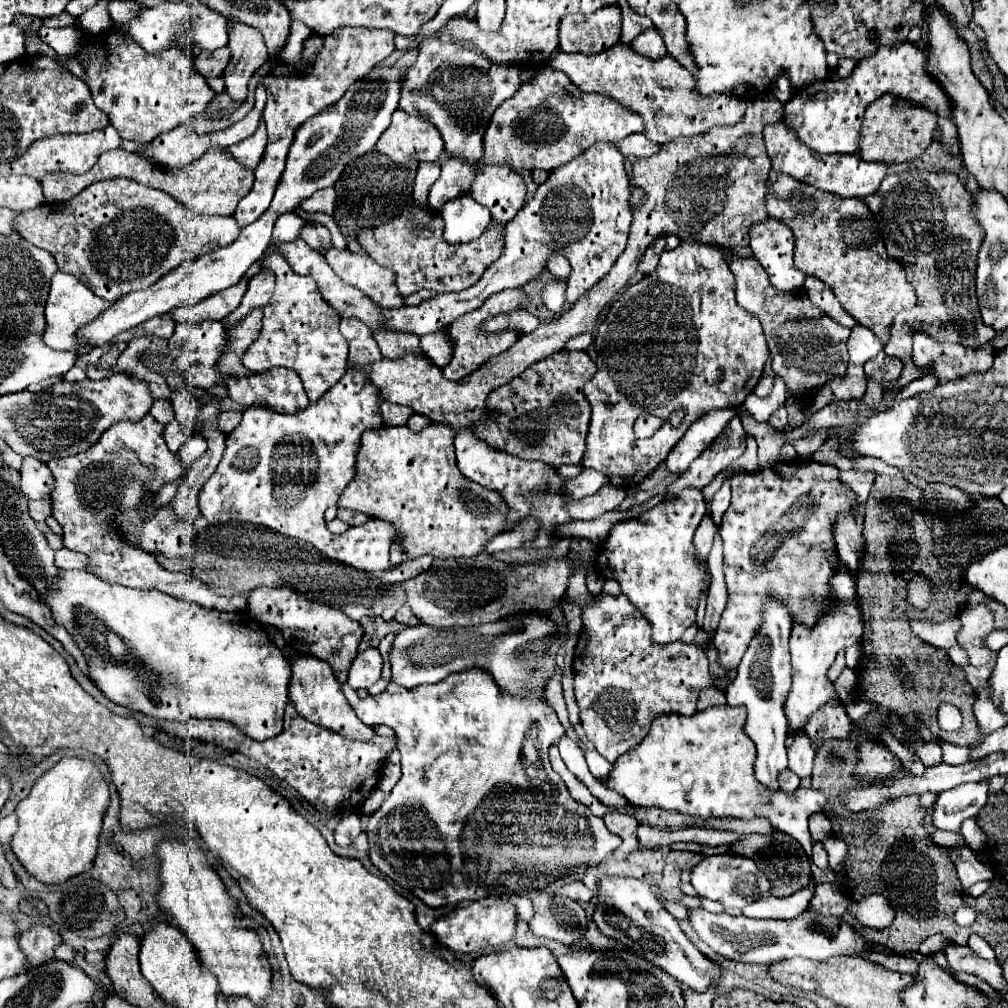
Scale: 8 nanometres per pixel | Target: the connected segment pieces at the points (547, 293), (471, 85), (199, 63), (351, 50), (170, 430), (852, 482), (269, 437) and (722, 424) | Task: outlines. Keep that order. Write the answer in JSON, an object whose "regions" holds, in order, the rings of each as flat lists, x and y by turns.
{"regions":[[[556,280,556,282,550,282,544,290,542,290,542,300,546,304,546,308,554,314,560,314,562,312,562,306,564,306,564,292,566,292,566,280]],[[424,38,418,46,418,58,412,66,406,68,406,78,402,80,402,94,400,94,400,108,408,114,420,114,422,118,430,120,444,138,444,150,454,156,462,156,468,160,482,156,482,134,486,122,490,120,492,112,508,100,522,84,522,66,508,62,508,64,494,64,484,54,478,54,466,46,456,46,454,42,442,42,438,38]],[[224,46,224,48,218,48,218,50,212,50,212,52,200,52,196,58,194,58,194,64,196,64,196,70,204,76,204,78,212,78,212,76,222,76,222,70,228,66,230,62,230,48]],[[346,26,346,28,334,30,334,34,324,38,324,48,318,54,314,66,308,72,304,72,306,76,310,74,310,77,288,78,267,75,263,78,262,82,265,87,269,88,268,92,270,92,270,96,268,96,268,118,264,118,266,130,268,130,268,144,266,144,262,160,256,166,254,186,240,200,240,204,234,212,234,220,238,222,240,228,258,220,258,216,262,216,262,212,270,206,276,184,282,176,282,170,284,170,284,164,286,164,286,154,288,154,290,142,294,140,296,128,302,122,306,122,310,116,318,114,326,106,340,100,344,96,344,92,358,78,364,78,376,64,380,64,392,52,394,52,394,32,378,30,378,28,350,28,350,26]],[[172,420,166,424,166,432,164,432,166,444,172,452,180,452,184,440,186,440,186,432,182,430,182,424,178,420]],[[848,470,840,476,840,480,856,494,856,498,858,498,856,512,858,512,864,506,868,494,870,494,870,488,876,480,876,474,874,472,862,472,862,470]],[[354,317,341,319,340,332,348,340,348,364,356,364,356,366,350,366,338,384,334,384,320,400,310,402,298,414,278,414,268,408,246,408,242,422,226,436,224,456,216,472,202,486,198,502,200,502,202,516,210,524,228,522,228,520,260,524,284,536,310,542,316,550,320,550,330,560,348,564,356,570,378,574,390,568,390,546,396,540,394,526,390,526,390,522,370,518,366,524,351,527,348,532,342,534,332,534,324,522,324,510,330,506,338,506,340,494,354,478,360,436,366,430,384,428,382,416,380,416,382,398,378,398,378,390,374,390,374,384,370,382,370,378,366,378,366,372,360,370,370,362,374,364,383,359,378,350,378,344,374,342,374,334,364,322,358,322]],[[710,410,700,420,696,420,684,438,670,450,666,458,666,466,670,472,684,472,726,428,730,418,736,416,736,410]]]}

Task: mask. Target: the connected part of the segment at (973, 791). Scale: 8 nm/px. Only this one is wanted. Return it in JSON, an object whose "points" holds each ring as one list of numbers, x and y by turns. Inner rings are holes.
{"points":[[982,780,942,792,932,814,934,826,940,830,960,830,960,824,966,818,976,818,986,806,990,796,988,788,988,780]]}

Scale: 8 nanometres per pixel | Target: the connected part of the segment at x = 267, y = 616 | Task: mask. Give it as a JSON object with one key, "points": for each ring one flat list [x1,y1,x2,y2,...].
{"points":[[260,586,260,588,250,590,248,610,260,624,278,628,282,632,286,644,292,650,298,650,298,652,310,654,310,656,318,656,318,658,326,660,328,664,332,662,338,682,346,682,350,662,356,658,358,646,364,636,364,630,358,622,350,620,344,612,340,612,328,604,310,600,286,586,282,586,282,588]]}

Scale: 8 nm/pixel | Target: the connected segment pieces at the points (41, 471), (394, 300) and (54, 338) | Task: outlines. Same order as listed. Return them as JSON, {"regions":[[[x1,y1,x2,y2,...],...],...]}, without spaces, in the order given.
{"regions":[[[24,458,22,468,20,468,20,490,28,500,38,500,38,498,50,498,52,490,52,472,44,462,38,462,38,458]],[[338,248,326,250,324,258,342,282,362,290,380,306,396,308,404,304,404,298,396,286,397,275,390,268,376,264,368,256]],[[56,272,50,282,50,294,46,300,46,330,44,330,44,340,48,342,50,348,56,350,76,350,76,326,82,326,96,318,102,310,106,310,110,302,94,296,82,282,78,282,72,274]]]}

